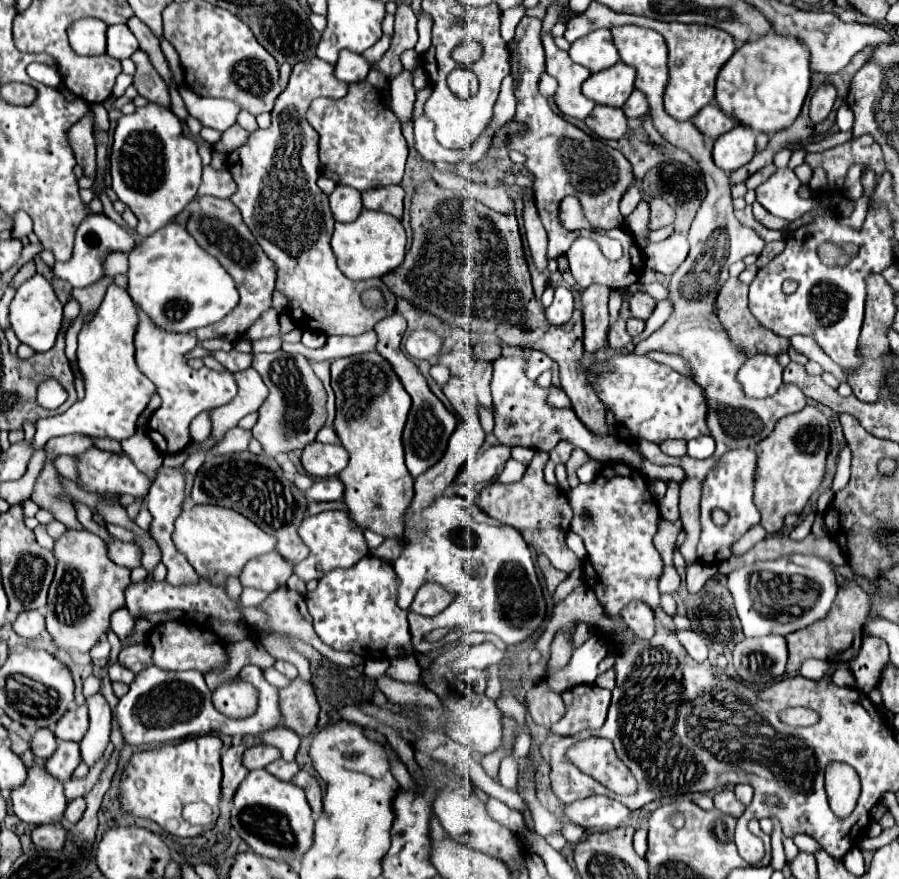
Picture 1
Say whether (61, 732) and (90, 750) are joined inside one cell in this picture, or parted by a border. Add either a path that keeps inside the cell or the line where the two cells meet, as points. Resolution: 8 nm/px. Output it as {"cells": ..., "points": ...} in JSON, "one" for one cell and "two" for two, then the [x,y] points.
{"cells":"two","points":[[79,743],[85,737],[85,734],[87,733],[87,730],[90,726],[88,708],[85,704]]}

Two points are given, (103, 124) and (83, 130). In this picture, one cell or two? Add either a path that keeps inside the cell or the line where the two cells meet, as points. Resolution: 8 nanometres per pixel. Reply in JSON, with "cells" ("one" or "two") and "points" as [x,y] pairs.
{"cells":"two","points":[[91,106],[95,115],[94,131],[96,133]]}

